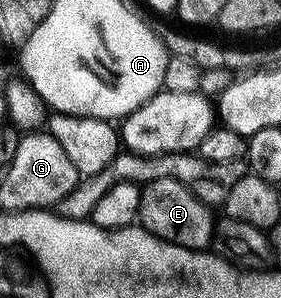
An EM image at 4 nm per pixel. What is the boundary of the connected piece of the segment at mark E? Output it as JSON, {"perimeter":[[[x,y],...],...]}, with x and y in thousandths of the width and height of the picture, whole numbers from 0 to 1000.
{"perimeter":[[[555,597],[523,617],[502,621],[498,705],[488,748],[520,765],[555,799],[612,812],[626,826],[658,832],[701,832],[733,839],[751,829],[762,802],[762,758],[769,725],[758,725],[751,688],[730,685],[705,661],[673,617],[644,604],[598,597]]]}

